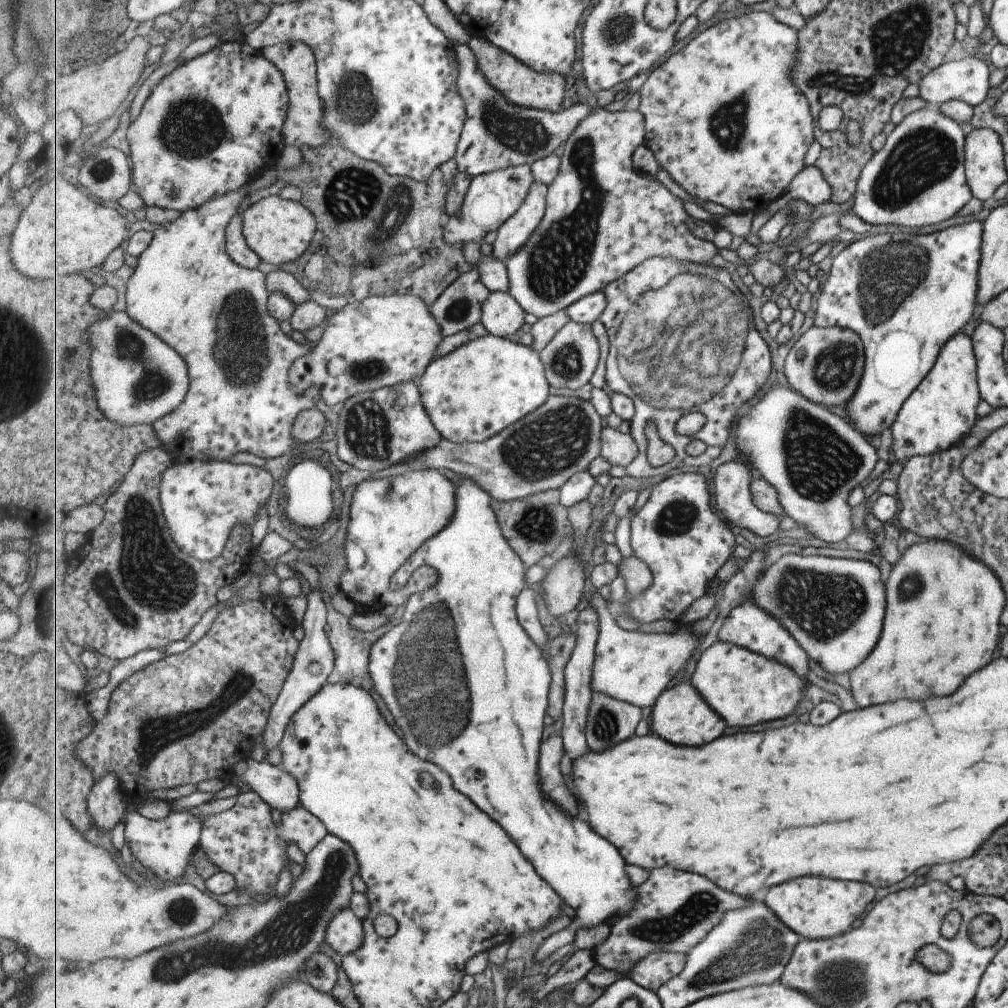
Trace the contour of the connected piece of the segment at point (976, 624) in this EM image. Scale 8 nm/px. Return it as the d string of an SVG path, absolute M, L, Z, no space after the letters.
M925 539L924 543L913 544L900 556L885 582L887 606L881 636L865 660L849 672L850 691L859 709L903 698L919 700L953 694L971 672L991 662L991 654L997 646L997 622L1006 598L989 567L948 541Z

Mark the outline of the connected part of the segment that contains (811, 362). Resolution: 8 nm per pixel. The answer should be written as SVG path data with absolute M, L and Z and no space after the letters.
M811 327L806 330L791 349L786 360L786 375L791 388L801 393L814 403L825 406L842 406L849 404L848 400L858 383L864 365L864 348L860 337L852 330L841 327Z

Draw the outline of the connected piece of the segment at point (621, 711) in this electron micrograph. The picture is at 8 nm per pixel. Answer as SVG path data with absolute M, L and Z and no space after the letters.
M592 692L592 703L589 709L586 737L591 750L603 752L620 742L628 741L635 737L635 730L643 720L643 710L636 704L625 702L605 693Z

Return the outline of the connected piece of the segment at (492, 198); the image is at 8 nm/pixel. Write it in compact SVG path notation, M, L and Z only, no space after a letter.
M532 165L507 167L473 178L460 212L447 219L445 242L451 246L483 243L489 232L498 231L521 208L535 181Z

